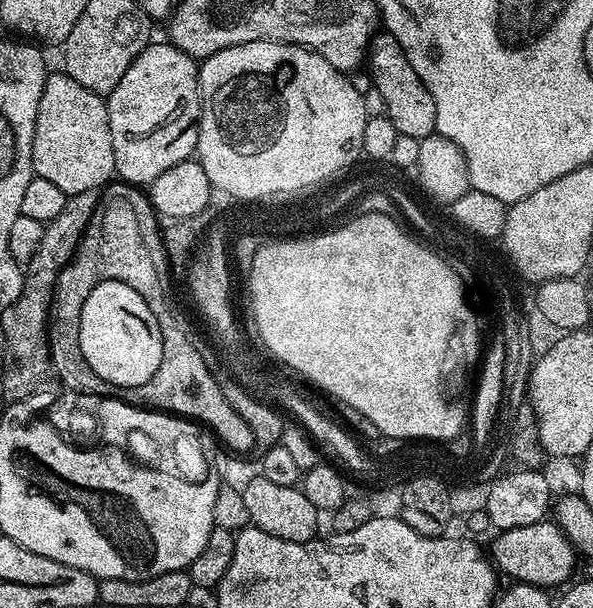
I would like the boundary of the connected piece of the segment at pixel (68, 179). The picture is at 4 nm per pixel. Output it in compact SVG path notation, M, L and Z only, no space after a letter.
M47 74L36 113L32 161L35 176L52 181L67 197L84 193L84 189L98 191L110 178L113 180L116 172L106 99L92 89L84 89L84 85L70 75Z

